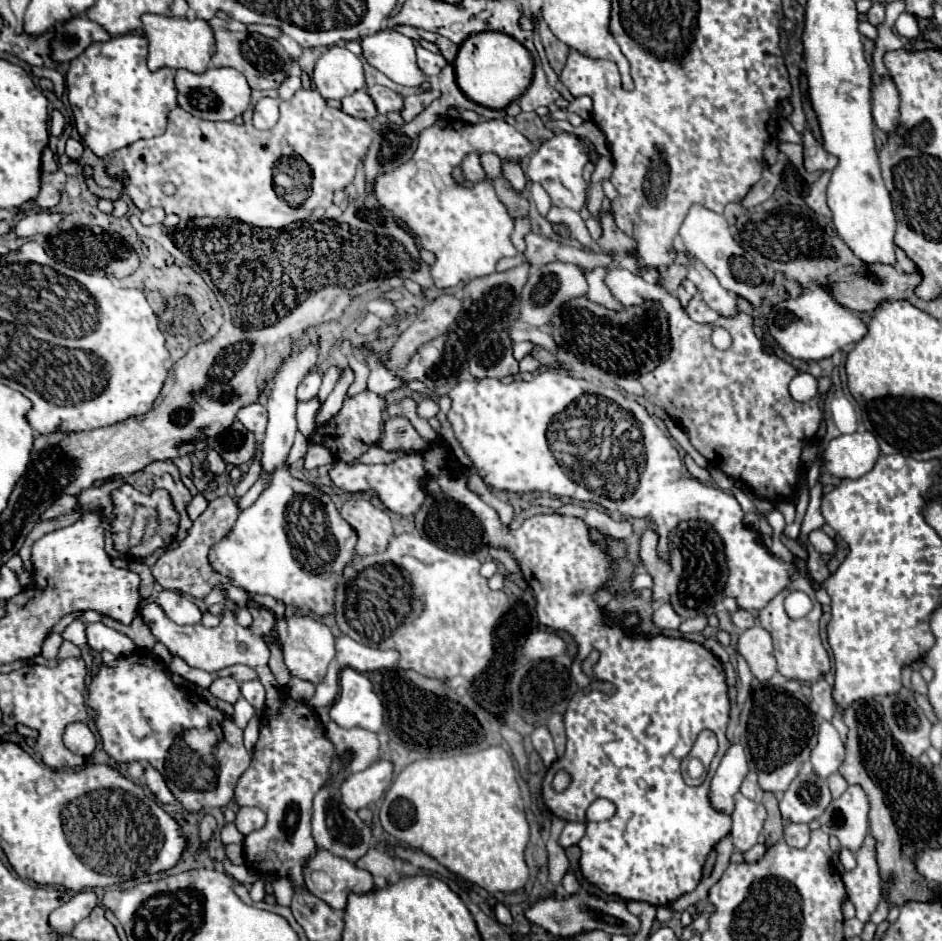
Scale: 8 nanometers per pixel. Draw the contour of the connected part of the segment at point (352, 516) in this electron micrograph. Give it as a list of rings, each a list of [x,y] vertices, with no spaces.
[[[353,497],[341,507],[341,517],[357,531],[357,553],[373,555],[385,551],[393,539],[393,525],[383,509],[373,507],[363,497]]]

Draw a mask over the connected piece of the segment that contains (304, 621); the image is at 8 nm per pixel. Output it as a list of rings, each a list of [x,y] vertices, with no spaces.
[[[293,615],[277,621],[279,631],[279,645],[283,647],[285,665],[289,673],[301,681],[307,681],[311,685],[319,685],[325,681],[327,667],[335,657],[335,639],[329,631],[329,627],[309,615]]]

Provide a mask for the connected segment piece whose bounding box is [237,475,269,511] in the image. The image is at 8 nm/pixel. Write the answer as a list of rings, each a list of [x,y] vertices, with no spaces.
[[[261,475],[261,477],[257,479],[257,483],[255,483],[255,485],[253,485],[253,487],[251,487],[251,489],[249,489],[249,491],[247,491],[239,501],[237,501],[239,511],[241,511],[241,509],[247,509],[249,505],[253,505],[253,503],[255,503],[255,499],[259,497],[259,493],[261,493],[267,485],[269,485],[269,483],[265,483],[265,475]]]

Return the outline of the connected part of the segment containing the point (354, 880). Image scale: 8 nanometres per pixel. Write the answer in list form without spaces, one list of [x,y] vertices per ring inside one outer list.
[[[315,851],[305,867],[305,885],[309,893],[325,901],[331,909],[343,911],[349,893],[369,893],[375,889],[373,875],[363,871],[341,857],[333,857],[325,851]]]

